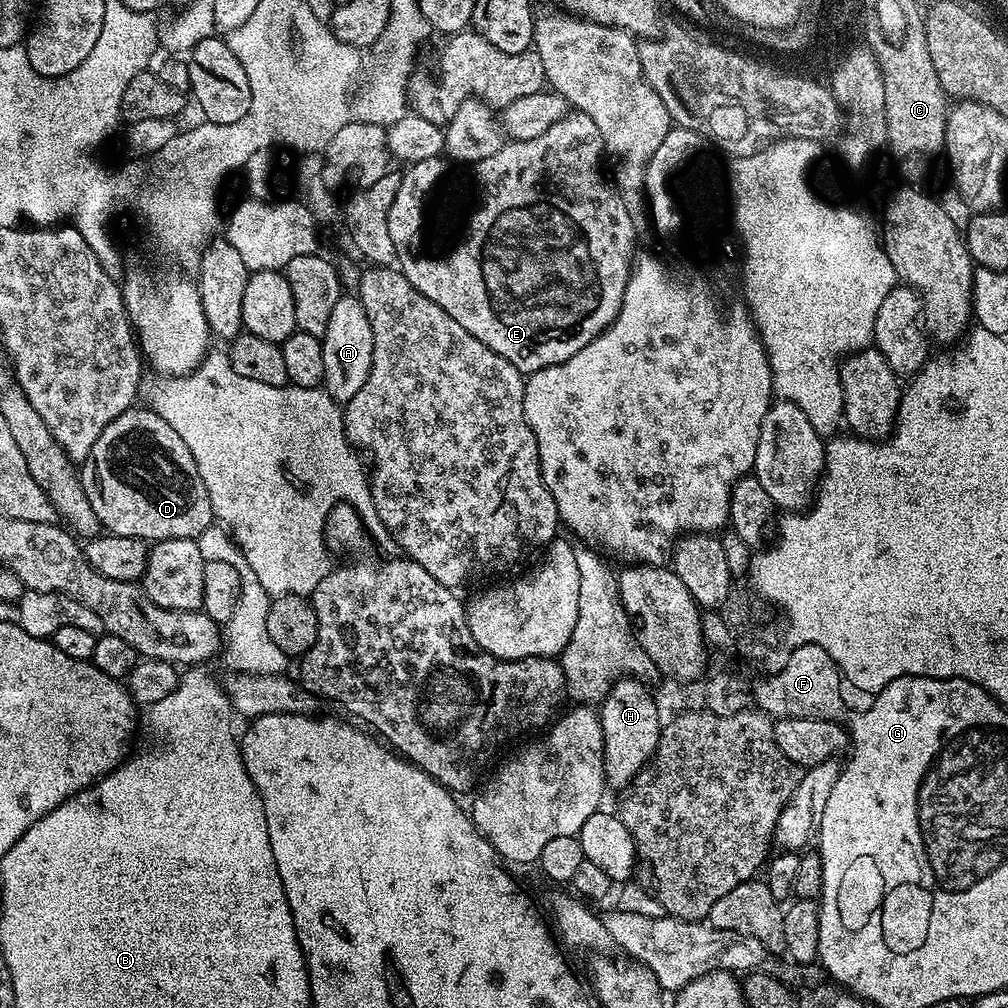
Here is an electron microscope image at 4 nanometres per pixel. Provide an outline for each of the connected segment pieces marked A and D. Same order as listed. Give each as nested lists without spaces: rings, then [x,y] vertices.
[[[345,293],[334,304],[327,328],[321,336],[321,344],[324,376],[322,386],[337,404],[346,406],[362,390],[369,377],[370,366],[373,365],[373,328],[364,316],[364,307],[357,295]]]
[[[147,406],[126,409],[110,422],[110,426],[106,426],[106,430],[102,430],[98,442],[94,442],[91,457],[83,461],[82,479],[90,506],[94,506],[94,514],[98,514],[101,525],[111,535],[149,542],[174,538],[190,540],[214,523],[210,494],[206,482],[202,482],[202,474],[198,474],[194,454],[190,454],[186,442],[178,438],[174,426]]]

